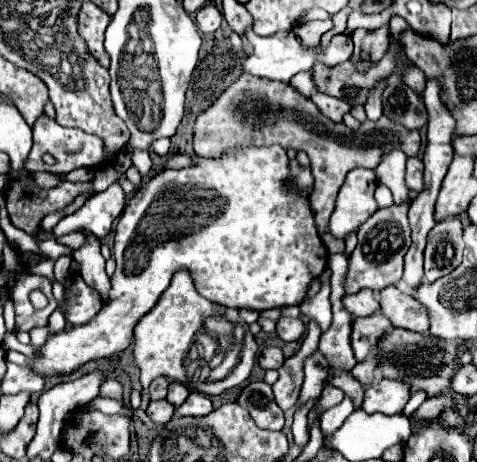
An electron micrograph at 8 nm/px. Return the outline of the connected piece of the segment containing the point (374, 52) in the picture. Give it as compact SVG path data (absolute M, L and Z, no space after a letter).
M386 23L380 29L372 29L372 31L370 29L356 29L352 33L352 39L354 39L356 53L370 51L370 57L374 61L378 61L378 59L382 59L382 55L390 47L390 27Z

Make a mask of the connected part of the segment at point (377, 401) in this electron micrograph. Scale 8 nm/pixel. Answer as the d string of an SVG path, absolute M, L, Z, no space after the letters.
M382 379L366 387L362 409L366 413L384 413L394 415L400 413L410 399L410 387L396 379Z

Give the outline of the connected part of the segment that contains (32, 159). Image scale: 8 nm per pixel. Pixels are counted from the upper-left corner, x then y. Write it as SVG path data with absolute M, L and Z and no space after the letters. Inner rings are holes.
M40 115L32 127L32 133L34 133L34 145L32 145L32 151L24 163L24 169L28 171L48 171L48 173L70 173L72 169L78 169L78 167L90 167L90 169L96 169L96 167L102 167L102 165L114 165L116 161L116 155L106 155L104 147L102 147L102 139L98 139L96 135L90 135L90 133L84 133L82 129L66 129L66 127L60 127L52 117L48 115ZM44 153L50 153L56 163L54 165L46 165L42 161L42 155Z

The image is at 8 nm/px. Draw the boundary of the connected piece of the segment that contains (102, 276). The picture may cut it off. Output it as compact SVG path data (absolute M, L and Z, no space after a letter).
M82 231L86 235L86 243L72 253L72 259L80 265L80 275L84 281L100 291L102 301L108 299L110 291L110 277L104 271L104 257L100 253L100 239L90 231Z

